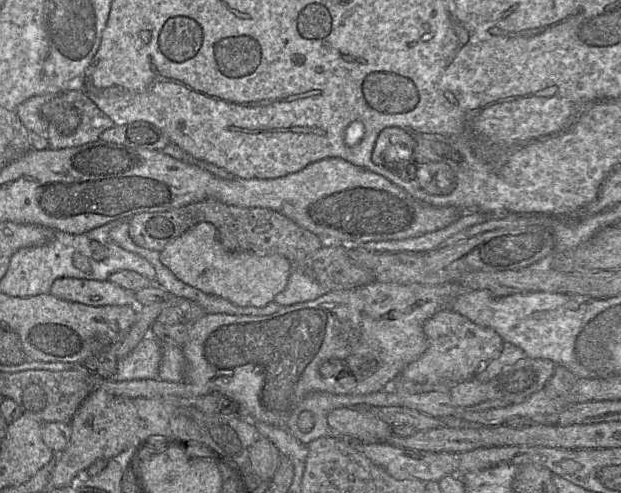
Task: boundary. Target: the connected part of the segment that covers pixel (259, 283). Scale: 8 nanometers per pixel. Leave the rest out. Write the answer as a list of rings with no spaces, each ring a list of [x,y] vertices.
[[[201,222],[175,239],[160,253],[160,261],[184,283],[229,300],[240,307],[262,307],[287,286],[293,264],[281,255],[229,253],[219,241],[216,227]]]

